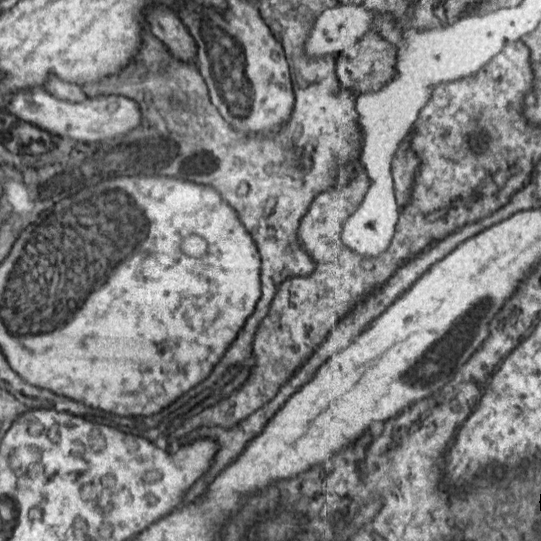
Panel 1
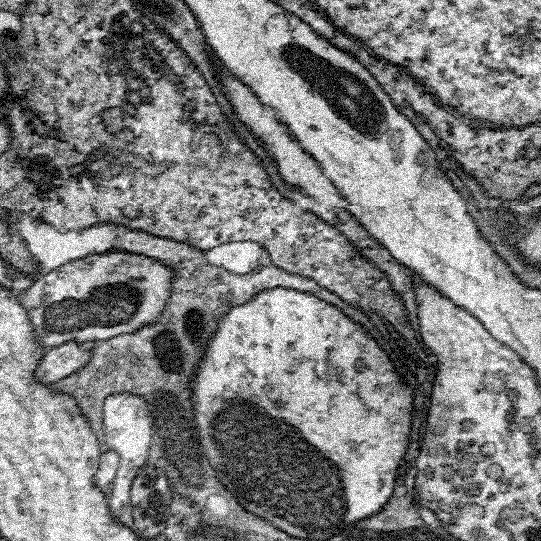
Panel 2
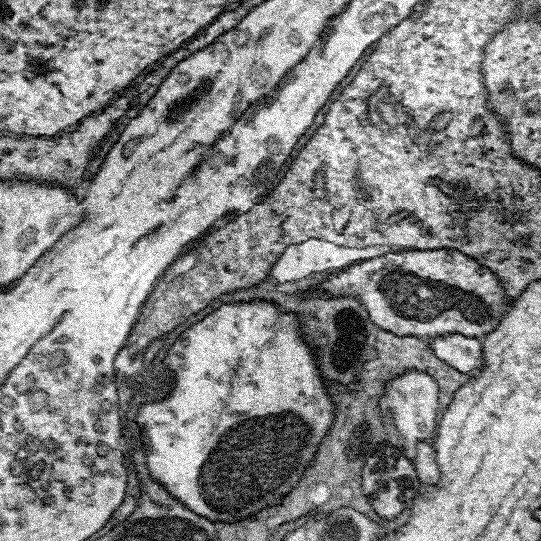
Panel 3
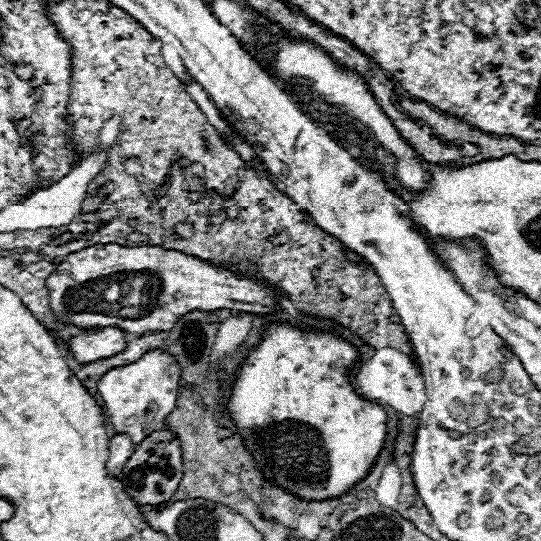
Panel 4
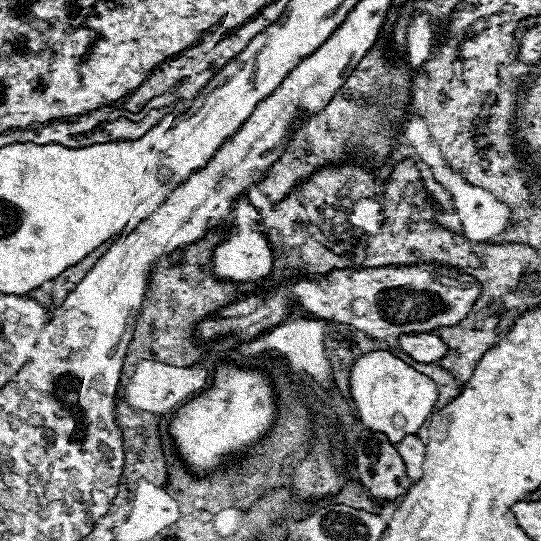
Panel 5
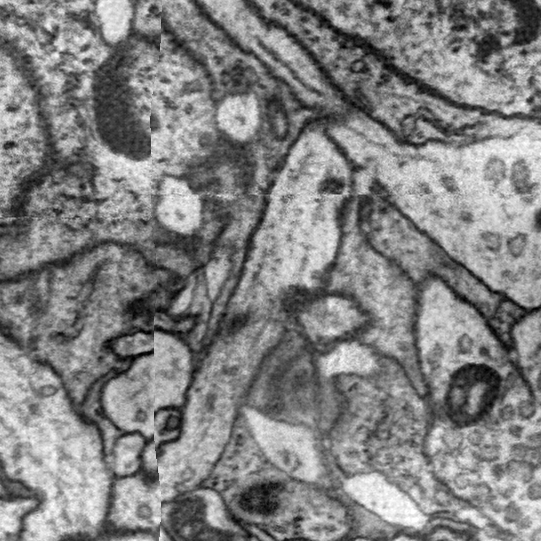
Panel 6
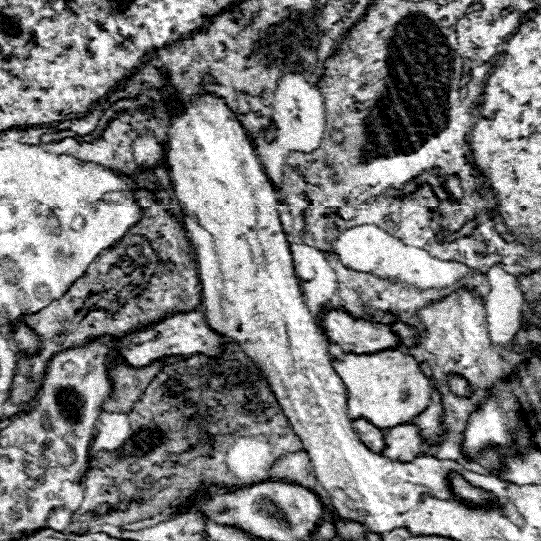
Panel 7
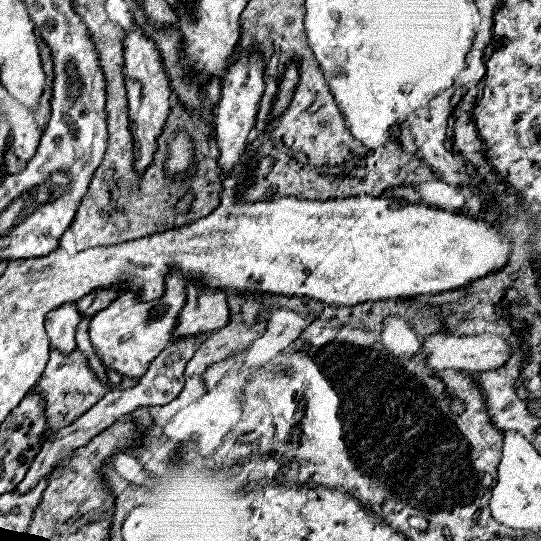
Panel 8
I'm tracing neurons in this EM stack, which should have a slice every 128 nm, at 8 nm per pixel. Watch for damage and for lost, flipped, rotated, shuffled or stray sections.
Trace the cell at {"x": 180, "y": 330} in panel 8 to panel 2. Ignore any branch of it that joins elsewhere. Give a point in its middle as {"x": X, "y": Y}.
{"x": 59, "y": 363}

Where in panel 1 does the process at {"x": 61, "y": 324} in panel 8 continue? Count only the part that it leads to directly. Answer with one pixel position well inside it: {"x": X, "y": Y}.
{"x": 67, "y": 92}

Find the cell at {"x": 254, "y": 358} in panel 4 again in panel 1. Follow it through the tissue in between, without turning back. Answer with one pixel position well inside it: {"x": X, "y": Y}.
{"x": 96, "y": 302}

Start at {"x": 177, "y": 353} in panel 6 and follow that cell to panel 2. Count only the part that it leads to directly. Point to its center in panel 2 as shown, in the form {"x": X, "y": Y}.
{"x": 127, "y": 428}

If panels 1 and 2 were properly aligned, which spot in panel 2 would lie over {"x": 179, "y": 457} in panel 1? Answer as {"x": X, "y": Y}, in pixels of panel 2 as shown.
{"x": 461, "y": 354}

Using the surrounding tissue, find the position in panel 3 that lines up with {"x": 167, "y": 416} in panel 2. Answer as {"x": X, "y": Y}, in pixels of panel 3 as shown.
{"x": 373, "y": 416}

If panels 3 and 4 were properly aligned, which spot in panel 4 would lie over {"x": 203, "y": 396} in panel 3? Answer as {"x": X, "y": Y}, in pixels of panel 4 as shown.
{"x": 337, "y": 396}

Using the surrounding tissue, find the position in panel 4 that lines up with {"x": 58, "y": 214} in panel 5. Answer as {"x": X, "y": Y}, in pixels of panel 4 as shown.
{"x": 486, "y": 224}

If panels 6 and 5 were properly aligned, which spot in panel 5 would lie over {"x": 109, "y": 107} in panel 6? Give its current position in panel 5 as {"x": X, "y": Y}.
{"x": 427, "y": 105}

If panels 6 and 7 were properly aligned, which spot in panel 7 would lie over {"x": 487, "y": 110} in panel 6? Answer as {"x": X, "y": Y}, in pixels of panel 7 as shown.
{"x": 53, "y": 122}

